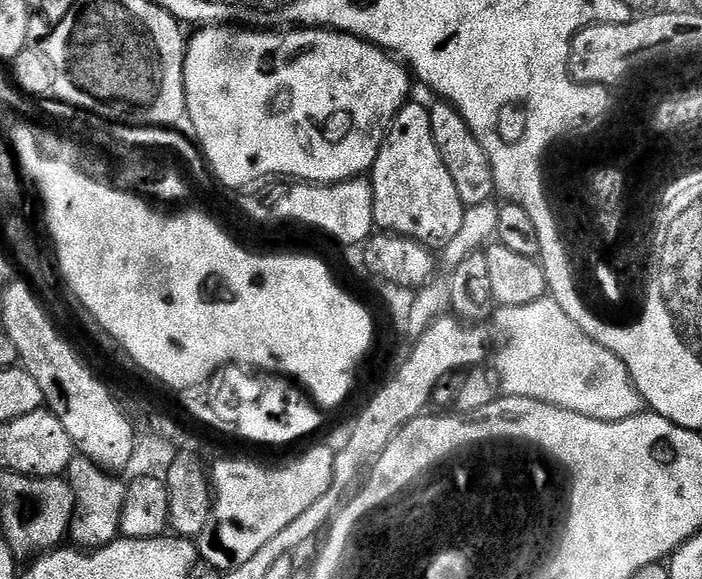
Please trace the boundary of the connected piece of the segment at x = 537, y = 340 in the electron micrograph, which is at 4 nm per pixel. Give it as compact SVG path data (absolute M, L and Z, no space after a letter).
M545 298L513 308L500 306L495 309L495 320L504 341L494 352L494 376L507 395L553 404L595 420L641 415L640 391L632 384L623 362L590 339L556 300Z

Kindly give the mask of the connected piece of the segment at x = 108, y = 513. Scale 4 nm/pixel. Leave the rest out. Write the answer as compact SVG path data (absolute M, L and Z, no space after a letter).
M79 454L73 455L66 479L76 499L70 529L71 543L84 550L104 548L112 543L120 536L120 514L128 493L125 481L120 481L113 473L104 471L94 462L90 462L90 458Z

